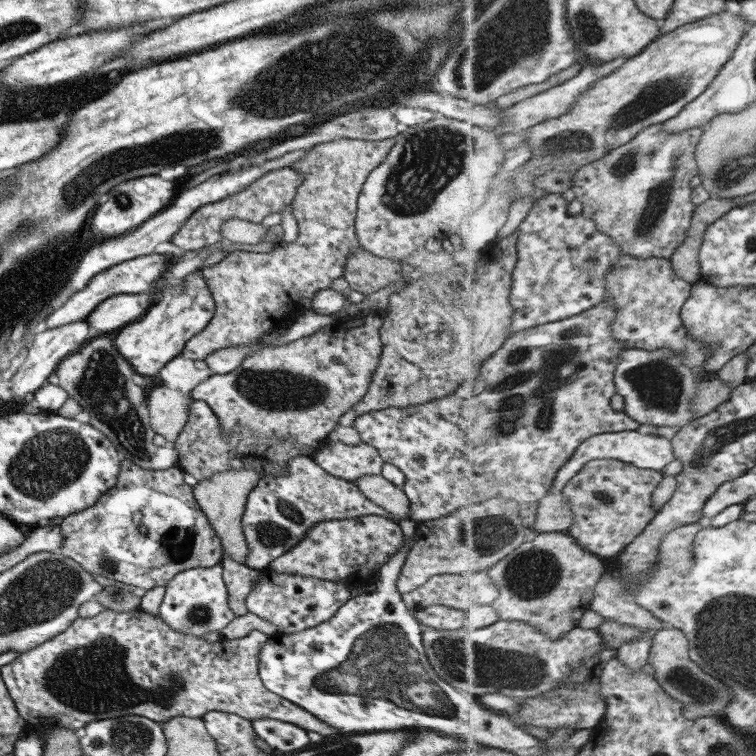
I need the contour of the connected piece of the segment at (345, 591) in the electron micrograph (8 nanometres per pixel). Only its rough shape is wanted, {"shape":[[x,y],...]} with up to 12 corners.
{"shape":[[262,568],[248,610],[284,634],[330,620],[355,582]]}

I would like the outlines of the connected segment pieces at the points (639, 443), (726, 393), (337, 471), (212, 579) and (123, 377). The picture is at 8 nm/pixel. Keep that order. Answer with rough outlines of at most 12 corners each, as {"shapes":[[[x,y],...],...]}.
{"shapes":[[[608,432],[582,443],[550,493],[593,460],[616,458],[664,472],[677,459],[673,439]],[[703,380],[693,402],[696,420],[728,402],[736,386]],[[330,441],[311,458],[353,483],[380,475],[377,448]],[[221,563],[179,572],[159,617],[205,637],[237,616]],[[100,334],[53,380],[122,458],[150,470],[178,460],[157,446],[144,388]]]}

